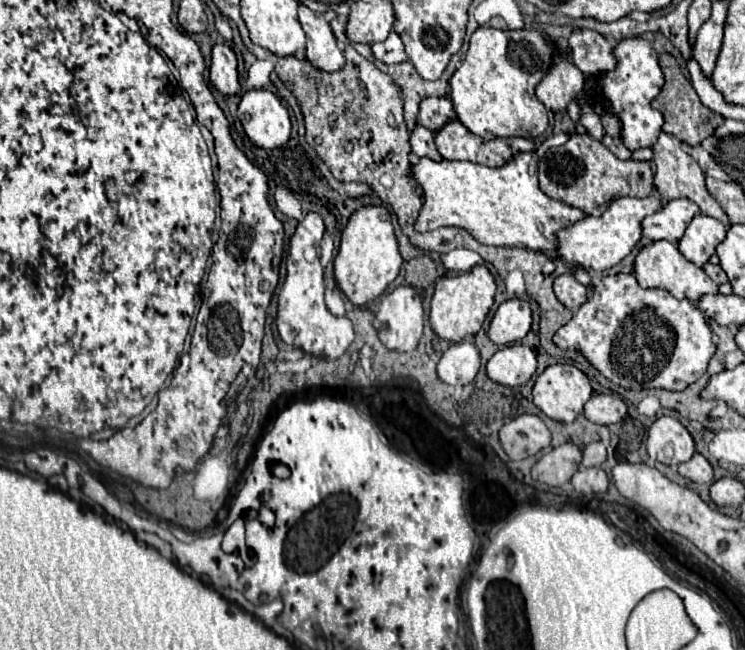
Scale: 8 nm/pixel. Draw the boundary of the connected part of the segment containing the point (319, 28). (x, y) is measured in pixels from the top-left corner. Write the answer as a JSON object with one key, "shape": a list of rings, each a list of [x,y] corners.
{"shape":[[[299,4],[299,22],[307,36],[307,60],[319,70],[339,70],[345,64],[343,52],[337,48],[333,30],[323,14]]]}

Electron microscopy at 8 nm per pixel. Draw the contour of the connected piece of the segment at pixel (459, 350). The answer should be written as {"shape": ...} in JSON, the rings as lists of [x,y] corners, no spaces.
{"shape":[[[463,340],[459,344],[451,344],[439,364],[437,364],[437,374],[445,384],[451,386],[465,386],[473,382],[481,366],[481,356],[477,346],[471,340]]]}

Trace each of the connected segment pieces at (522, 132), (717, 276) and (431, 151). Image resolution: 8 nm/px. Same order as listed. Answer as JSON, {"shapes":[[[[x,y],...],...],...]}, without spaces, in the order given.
{"shapes":[[[[477,28],[471,36],[465,60],[451,76],[451,102],[457,112],[459,122],[481,136],[483,140],[493,140],[501,136],[525,136],[535,138],[549,126],[548,112],[535,96],[535,84],[543,78],[553,60],[553,46],[537,30],[497,30],[497,28]]],[[[705,264],[703,266],[703,270],[705,270],[705,274],[713,280],[713,282],[717,282],[717,284],[723,284],[723,282],[727,282],[727,274],[723,272],[723,268],[721,266],[713,266],[713,264]]],[[[421,124],[411,134],[411,148],[413,148],[413,154],[419,156],[419,158],[431,158],[435,162],[443,160],[441,154],[439,154],[439,150],[437,150],[437,146],[435,146],[433,132],[427,130],[427,128],[423,128]]]]}

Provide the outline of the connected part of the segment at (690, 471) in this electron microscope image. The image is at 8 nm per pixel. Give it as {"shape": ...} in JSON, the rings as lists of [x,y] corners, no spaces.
{"shape":[[[695,452],[691,460],[687,460],[679,466],[679,474],[693,482],[707,482],[707,484],[713,482],[713,468],[707,462],[707,458],[701,456],[699,452]]]}

